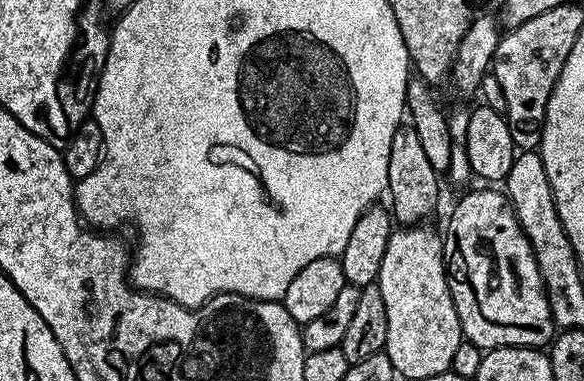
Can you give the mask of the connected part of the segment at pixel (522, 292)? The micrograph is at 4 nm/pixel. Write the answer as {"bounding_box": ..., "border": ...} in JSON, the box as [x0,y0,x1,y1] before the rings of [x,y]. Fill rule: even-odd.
{"bounding_box":[444,188,558,352],"border":[[[496,188],[484,189],[488,190],[472,190],[465,198],[457,200],[452,219],[448,222],[448,234],[444,238],[448,287],[458,312],[461,335],[484,352],[503,346],[547,347],[553,341],[558,327],[552,319],[542,276],[538,272],[536,254],[518,224],[507,193]]]}

